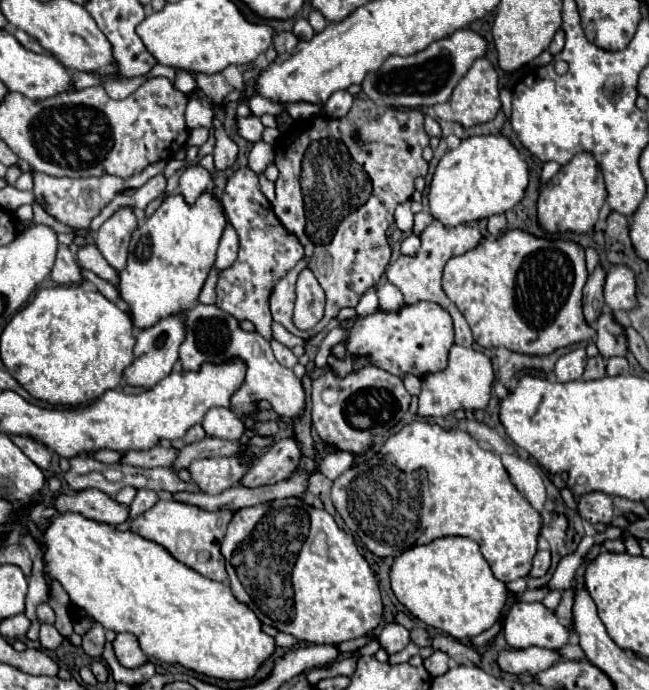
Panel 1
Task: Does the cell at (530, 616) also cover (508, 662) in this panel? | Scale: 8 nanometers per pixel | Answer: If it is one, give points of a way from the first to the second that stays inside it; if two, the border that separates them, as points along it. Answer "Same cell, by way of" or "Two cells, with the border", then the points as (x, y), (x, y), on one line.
Two cells, with the border (510, 649), (525, 649), (530, 648), (531, 646), (540, 646), (541, 648), (559, 651)

